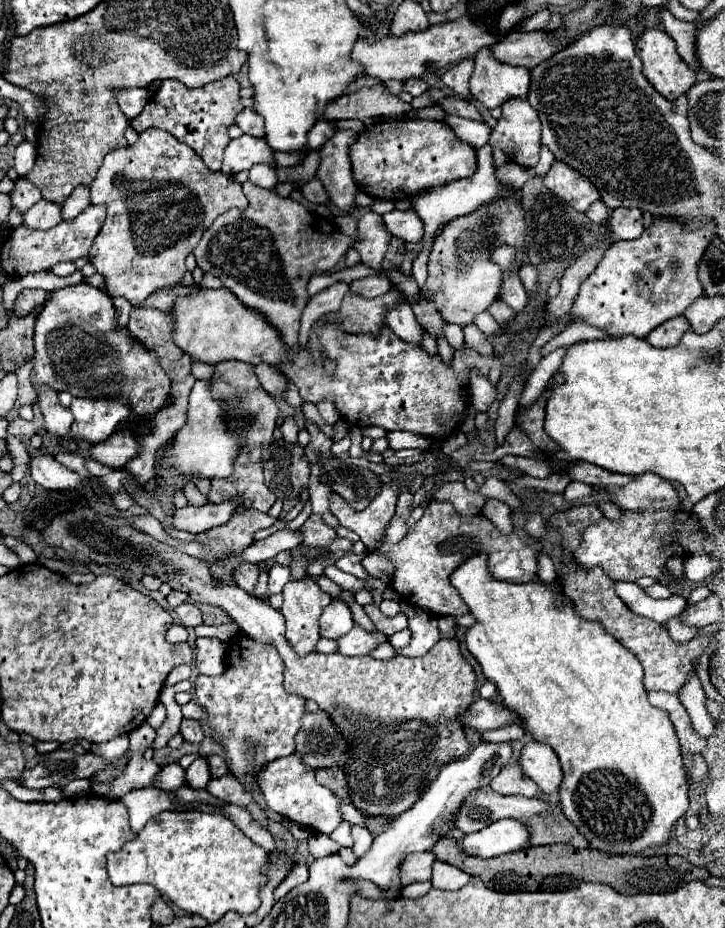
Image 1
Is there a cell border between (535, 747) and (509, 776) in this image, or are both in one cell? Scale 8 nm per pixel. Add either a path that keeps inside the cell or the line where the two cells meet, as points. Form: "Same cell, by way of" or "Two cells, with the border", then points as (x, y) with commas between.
Two cells, with the border (519, 763), (524, 773), (537, 783), (541, 794)

